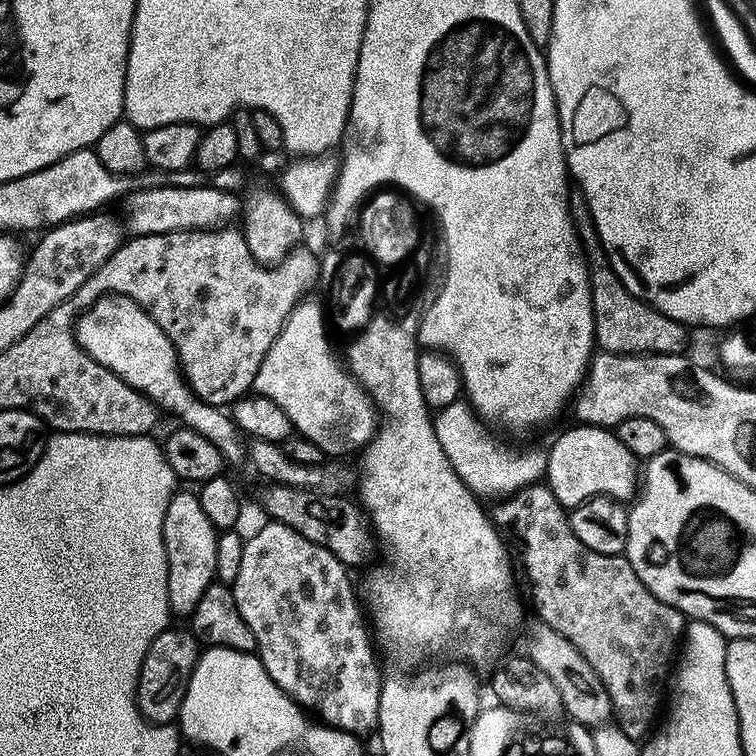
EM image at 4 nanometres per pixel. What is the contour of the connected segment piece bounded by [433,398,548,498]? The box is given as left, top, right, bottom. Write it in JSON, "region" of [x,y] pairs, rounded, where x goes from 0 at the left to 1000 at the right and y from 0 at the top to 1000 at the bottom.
{"region":[[[606,528],[595,537],[578,541],[573,561],[575,578],[583,586],[595,616],[632,659],[671,659],[696,642],[713,639],[724,628],[725,597],[721,591],[680,593],[664,587],[643,571],[642,560],[615,528]]]}

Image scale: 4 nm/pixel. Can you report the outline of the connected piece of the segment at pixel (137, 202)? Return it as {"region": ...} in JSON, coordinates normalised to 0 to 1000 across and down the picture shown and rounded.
{"region":[[[274,242],[262,246],[216,245],[212,249],[189,249],[172,254],[161,265],[164,280],[169,284],[167,302],[175,312],[197,312],[198,310],[220,310],[221,307],[263,307],[284,304],[306,298],[307,290],[316,287],[320,280],[320,265],[311,253],[288,250]]]}

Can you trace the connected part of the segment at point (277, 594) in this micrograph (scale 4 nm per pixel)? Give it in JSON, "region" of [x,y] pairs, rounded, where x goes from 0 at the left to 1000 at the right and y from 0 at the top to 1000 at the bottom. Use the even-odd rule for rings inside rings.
{"region":[[[349,690],[333,710],[324,713],[315,765],[304,776],[320,817],[325,817],[325,828],[336,837],[339,862],[347,881],[352,881],[352,892],[362,897],[386,927],[417,944],[435,963],[451,963],[454,968],[481,976],[485,968],[496,970],[503,956],[505,888],[497,880],[497,868],[492,864],[495,847],[478,795],[476,799],[471,795],[460,757],[458,747],[437,733],[437,728],[421,722],[421,717],[410,717],[410,712],[399,712],[394,701],[384,701],[377,693]]]}

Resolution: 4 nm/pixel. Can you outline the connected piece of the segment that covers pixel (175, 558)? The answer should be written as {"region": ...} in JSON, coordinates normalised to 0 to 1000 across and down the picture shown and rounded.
{"region":[[[234,648],[220,669],[220,685],[214,696],[217,726],[222,739],[222,802],[243,817],[253,816],[257,802],[272,786],[286,767],[286,710],[288,701],[272,685],[267,664],[258,649]]]}

